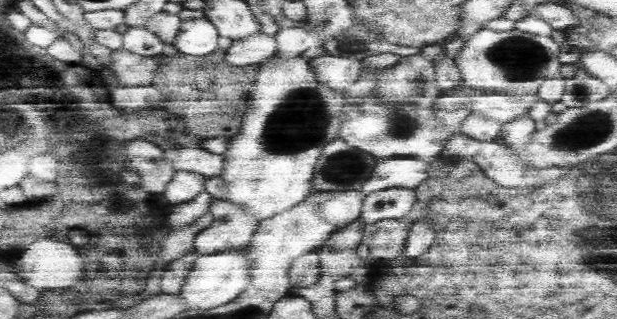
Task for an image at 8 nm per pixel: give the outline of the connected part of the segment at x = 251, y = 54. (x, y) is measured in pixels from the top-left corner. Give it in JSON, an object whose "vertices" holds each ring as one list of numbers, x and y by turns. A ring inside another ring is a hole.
{"vertices":[[255,35,245,41,235,41,233,47,227,49,227,63,231,65,251,65,265,63,273,55,277,55,277,41,269,35]]}

